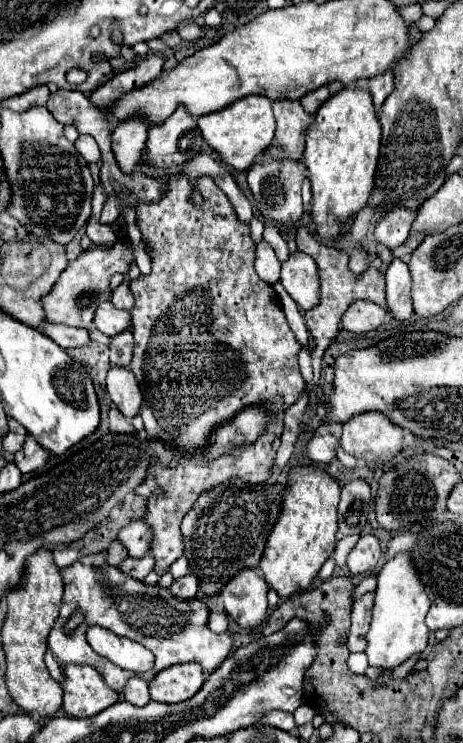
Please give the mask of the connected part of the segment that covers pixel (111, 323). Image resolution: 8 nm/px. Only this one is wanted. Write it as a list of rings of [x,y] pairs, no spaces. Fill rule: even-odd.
[[[106,299],[106,301],[100,301],[100,305],[96,309],[94,325],[96,325],[96,329],[100,329],[102,333],[112,337],[112,335],[130,327],[130,313],[122,311],[122,309],[116,309],[112,305],[112,301]]]

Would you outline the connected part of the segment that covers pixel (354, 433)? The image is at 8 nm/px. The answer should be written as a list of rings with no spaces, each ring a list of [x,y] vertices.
[[[362,413],[344,423],[340,445],[346,453],[354,455],[356,459],[362,459],[366,467],[378,467],[398,459],[404,449],[404,431],[398,425],[390,423],[382,413]]]

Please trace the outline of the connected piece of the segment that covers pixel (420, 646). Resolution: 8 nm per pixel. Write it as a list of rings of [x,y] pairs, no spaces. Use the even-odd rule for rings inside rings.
[[[400,551],[378,573],[372,621],[366,637],[368,663],[382,669],[394,669],[414,653],[422,653],[428,643],[428,627],[424,623],[428,609],[430,599],[424,591],[424,583],[416,571],[416,565],[412,563],[412,551]]]

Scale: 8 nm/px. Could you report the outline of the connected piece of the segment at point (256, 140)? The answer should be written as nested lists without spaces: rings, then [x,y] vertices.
[[[260,95],[242,97],[236,103],[230,103],[228,107],[224,107],[220,111],[200,115],[198,127],[200,127],[206,143],[220,153],[224,163],[228,163],[230,167],[234,167],[238,171],[244,171],[254,163],[254,159],[274,139],[276,121],[274,121],[274,113],[272,113],[272,101],[268,97],[260,97]]]

